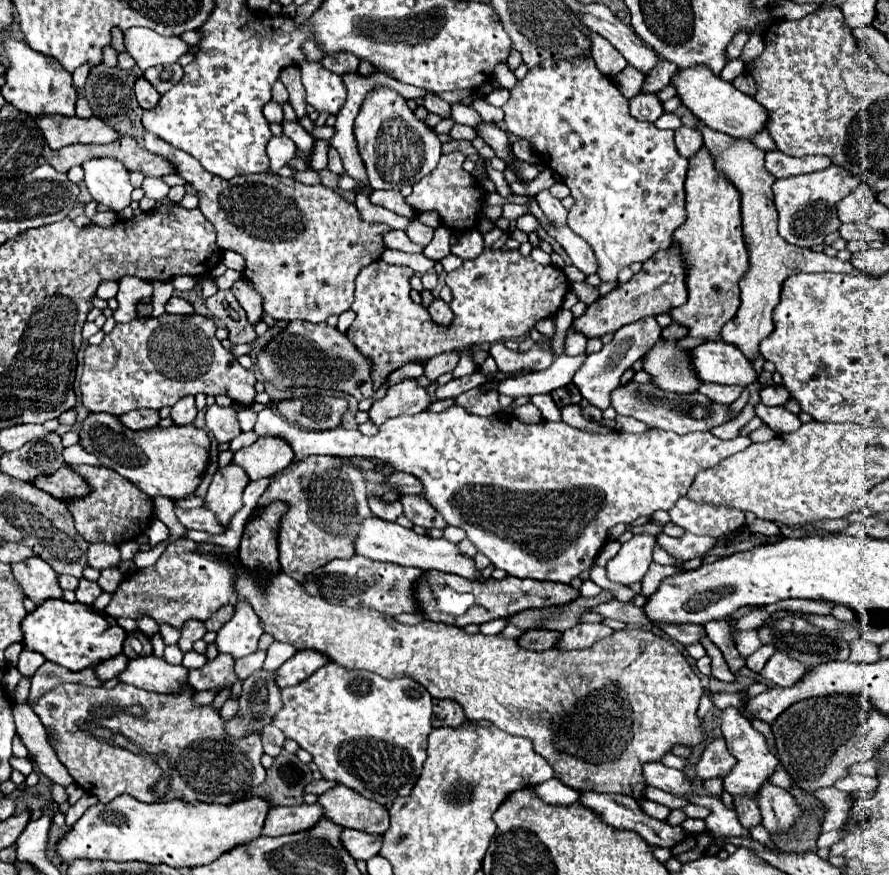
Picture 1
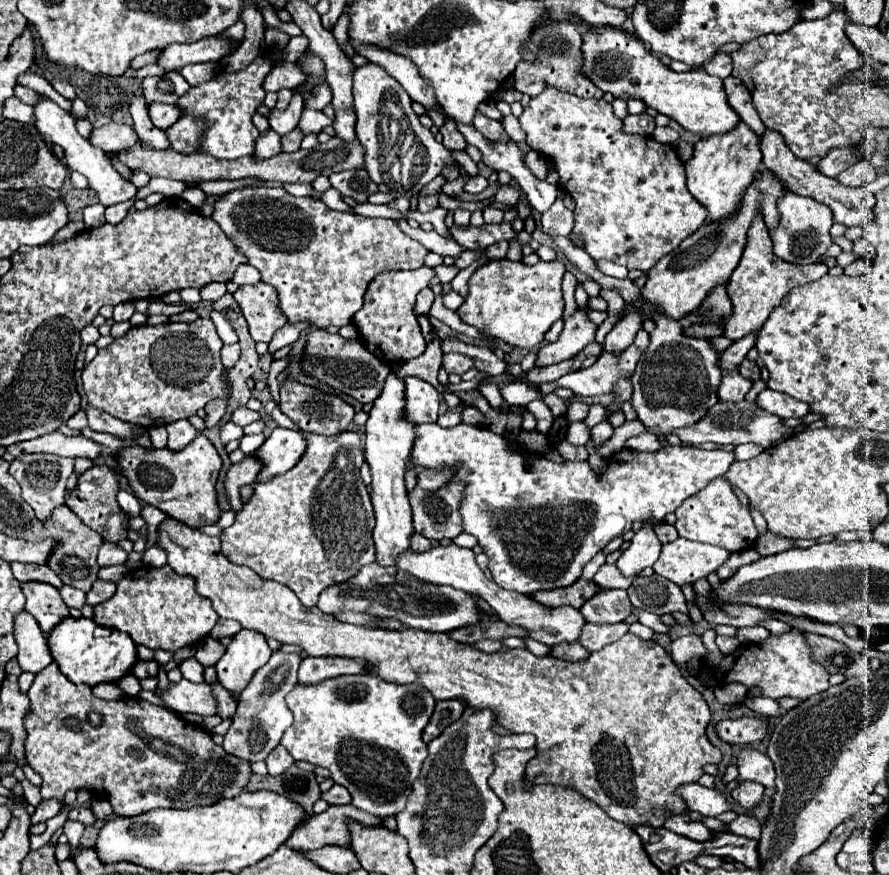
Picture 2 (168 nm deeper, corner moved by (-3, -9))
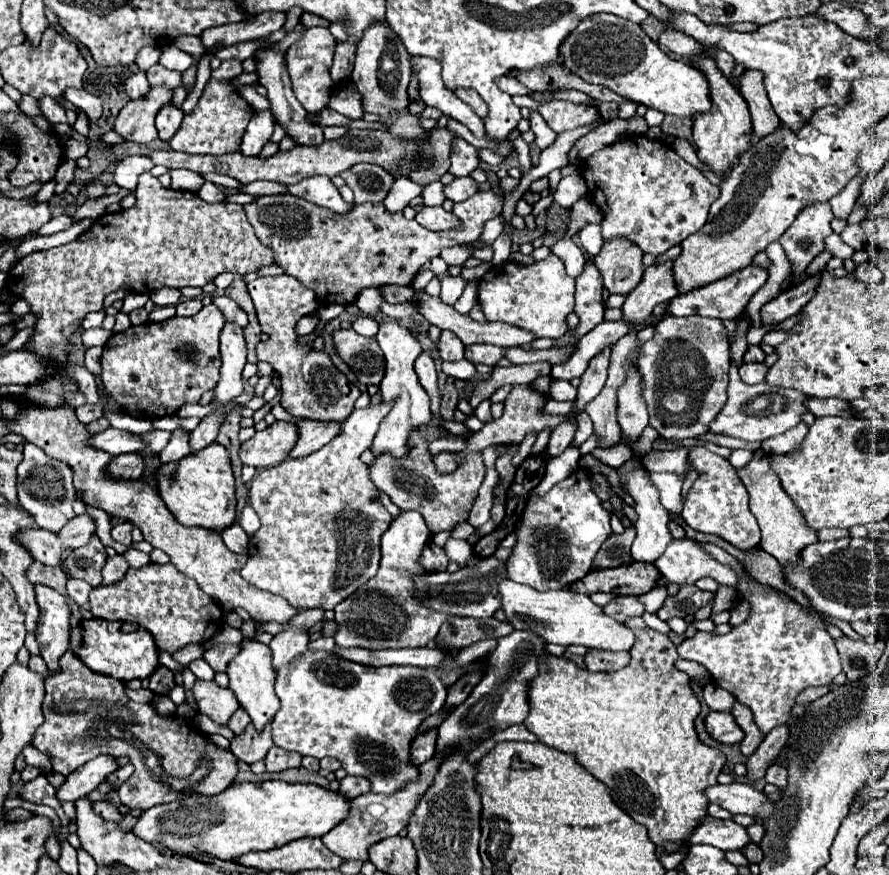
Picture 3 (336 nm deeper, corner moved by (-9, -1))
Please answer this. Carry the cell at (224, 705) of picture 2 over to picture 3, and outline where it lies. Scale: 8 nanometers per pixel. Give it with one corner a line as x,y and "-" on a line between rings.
241,709
233,715
233,719
229,719
229,729
235,735
241,735
247,725
249,725
249,715
245,715
245,711
241,711

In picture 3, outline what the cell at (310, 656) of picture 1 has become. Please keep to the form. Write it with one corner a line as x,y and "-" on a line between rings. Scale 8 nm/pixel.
433,647
421,649
387,649
387,651
369,651
369,649
337,649
337,653
349,661
381,667
381,665
417,665
437,669
445,657
443,651

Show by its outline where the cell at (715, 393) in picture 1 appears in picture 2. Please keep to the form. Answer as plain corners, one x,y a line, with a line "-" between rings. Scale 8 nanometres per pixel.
735,371
735,373
729,373
721,379
721,385
717,389
717,397
723,403
739,403
739,401
743,401
743,397
747,395
749,389
751,389
751,381
743,379

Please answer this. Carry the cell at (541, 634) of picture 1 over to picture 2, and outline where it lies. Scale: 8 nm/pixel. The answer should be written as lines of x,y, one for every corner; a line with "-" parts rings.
559,643
551,647
551,655
563,661
581,661
589,655
589,651
583,649
579,643

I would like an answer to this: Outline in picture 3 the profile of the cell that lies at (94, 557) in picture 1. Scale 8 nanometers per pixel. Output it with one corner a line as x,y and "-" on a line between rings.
121,521
121,523
117,523
117,525
111,529
111,537
113,537
115,541
123,543
123,545
131,545
132,530
133,525
131,525
131,523
125,523
125,521

